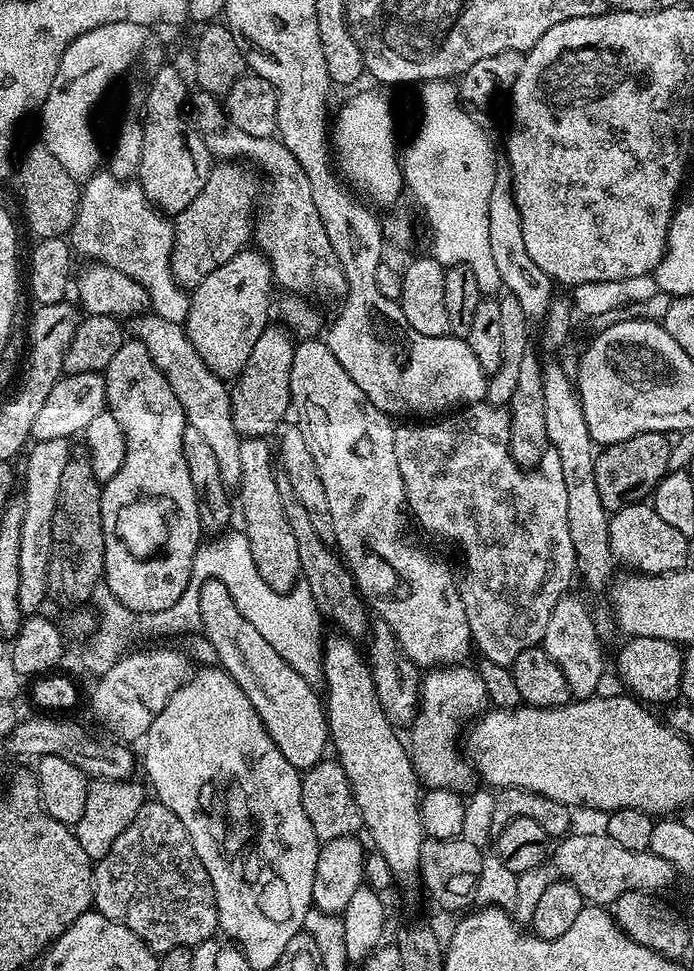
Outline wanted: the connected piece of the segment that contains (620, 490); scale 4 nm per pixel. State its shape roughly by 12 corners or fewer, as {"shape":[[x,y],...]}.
{"shape":[[663,432],[601,447],[594,482],[605,510],[647,501],[669,472]]}

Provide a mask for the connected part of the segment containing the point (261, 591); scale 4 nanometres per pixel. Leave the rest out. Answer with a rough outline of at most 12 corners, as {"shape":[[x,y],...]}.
{"shape":[[243,531],[201,543],[196,582],[234,606],[302,678],[324,670],[310,586],[262,582]]}

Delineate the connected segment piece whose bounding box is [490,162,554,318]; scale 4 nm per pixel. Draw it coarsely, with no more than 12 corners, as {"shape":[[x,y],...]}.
{"shape":[[497,163],[490,255],[503,291],[545,317],[554,282],[526,251],[512,172]]}

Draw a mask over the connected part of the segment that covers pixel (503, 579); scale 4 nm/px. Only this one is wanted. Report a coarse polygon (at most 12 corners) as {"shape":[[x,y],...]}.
{"shape":[[509,409],[404,422],[407,507],[464,555],[473,645],[511,667],[577,575],[558,454]]}

